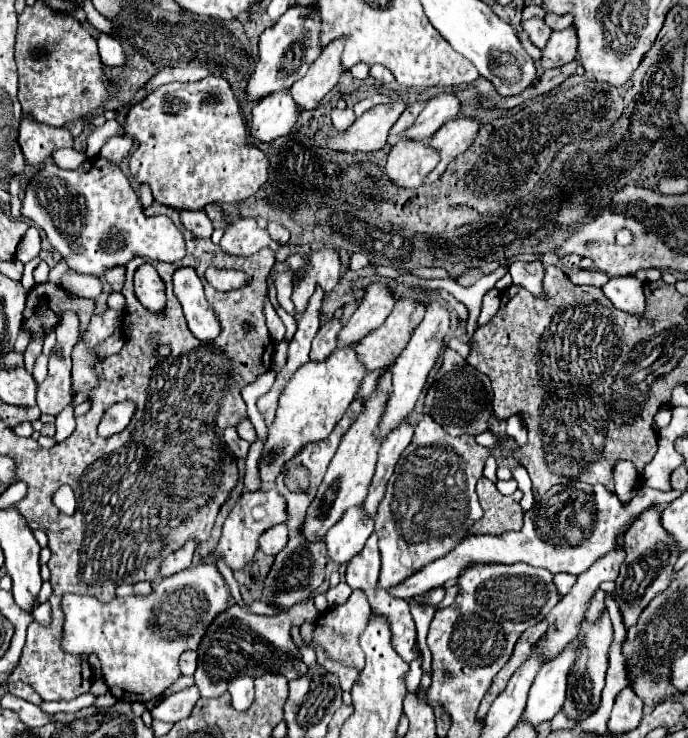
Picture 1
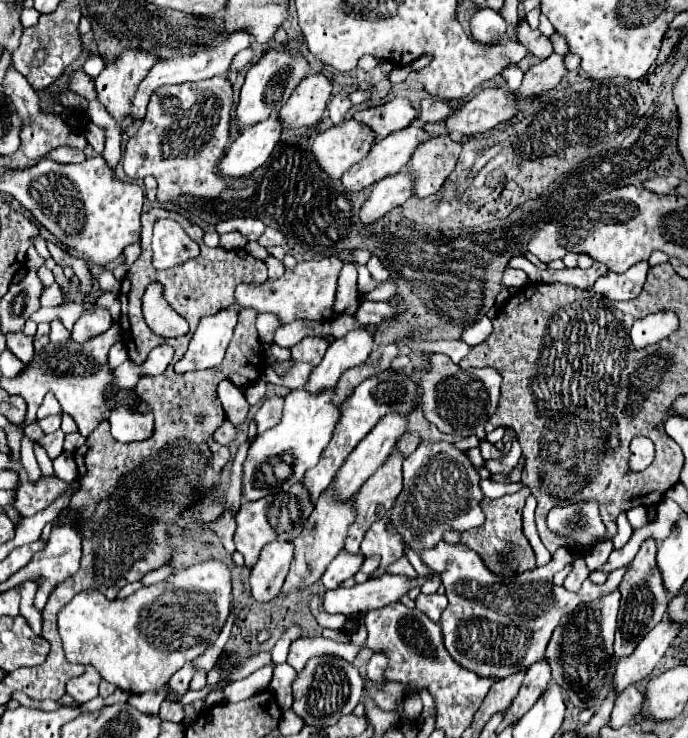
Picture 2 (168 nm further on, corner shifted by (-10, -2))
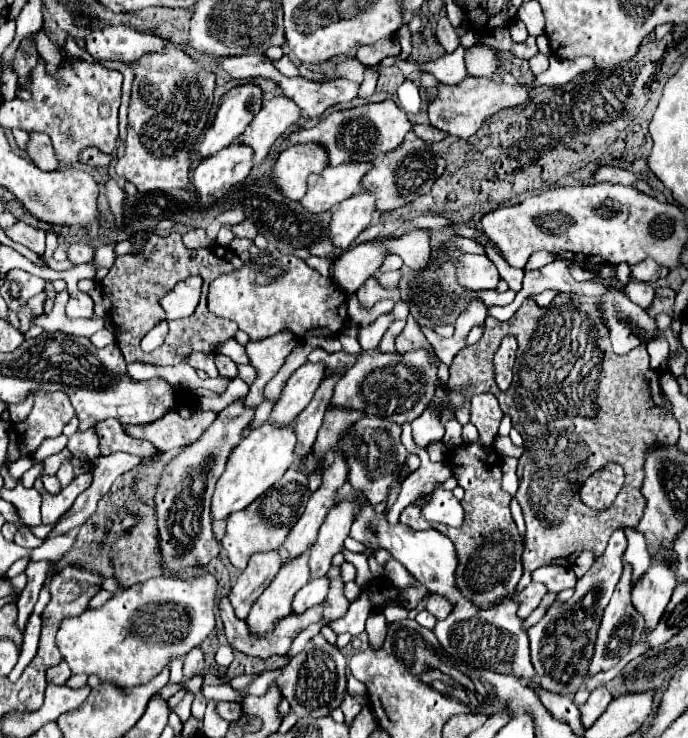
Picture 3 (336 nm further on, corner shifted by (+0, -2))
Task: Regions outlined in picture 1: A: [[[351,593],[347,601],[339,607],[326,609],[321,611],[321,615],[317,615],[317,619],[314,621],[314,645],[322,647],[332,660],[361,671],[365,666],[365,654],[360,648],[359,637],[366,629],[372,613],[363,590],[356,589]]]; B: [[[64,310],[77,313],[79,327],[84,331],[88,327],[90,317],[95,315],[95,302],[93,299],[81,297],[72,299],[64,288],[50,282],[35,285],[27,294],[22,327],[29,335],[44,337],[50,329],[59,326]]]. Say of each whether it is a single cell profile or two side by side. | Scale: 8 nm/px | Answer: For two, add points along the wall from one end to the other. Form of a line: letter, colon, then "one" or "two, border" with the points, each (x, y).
A: one
B: one

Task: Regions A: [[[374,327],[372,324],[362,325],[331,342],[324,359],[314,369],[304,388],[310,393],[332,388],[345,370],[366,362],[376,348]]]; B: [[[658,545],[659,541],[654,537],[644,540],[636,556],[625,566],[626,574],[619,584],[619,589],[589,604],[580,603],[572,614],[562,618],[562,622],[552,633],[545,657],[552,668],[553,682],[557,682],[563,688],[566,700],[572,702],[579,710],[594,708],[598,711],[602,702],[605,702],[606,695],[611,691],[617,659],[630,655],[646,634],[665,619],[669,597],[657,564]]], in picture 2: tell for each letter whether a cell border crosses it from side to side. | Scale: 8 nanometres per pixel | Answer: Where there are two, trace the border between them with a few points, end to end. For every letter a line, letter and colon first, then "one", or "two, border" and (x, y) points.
A: one
B: two, border (619, 589), (617, 628), (612, 644), (613, 655), (616, 659)

